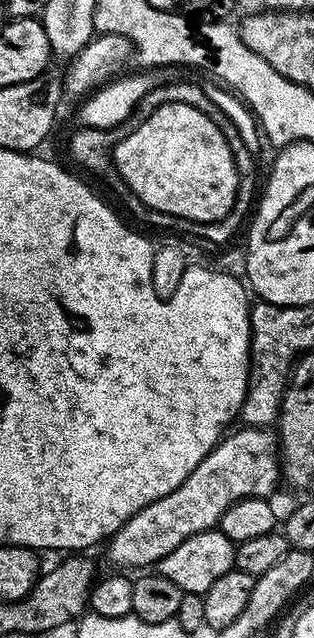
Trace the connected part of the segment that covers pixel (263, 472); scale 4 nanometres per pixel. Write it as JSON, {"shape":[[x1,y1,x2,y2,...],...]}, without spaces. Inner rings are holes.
{"shape":[[243,426,240,429,240,432,224,435,219,445,206,456,201,466,197,466,197,470,193,470,193,474,189,474,189,478,185,478,185,482,181,482,181,486,177,486,177,490,165,494,165,498,157,498,123,523,121,530,117,530,106,545,107,556,113,563,120,564,123,570,143,570,158,565,159,560,177,550,185,538,212,531,221,514,225,514,233,502,274,497,275,487,281,484,276,433,266,428]]}

